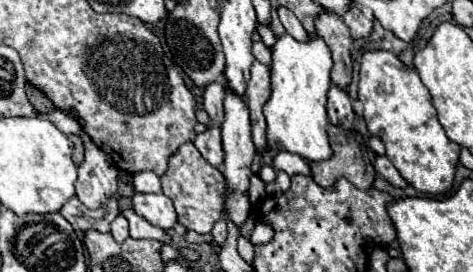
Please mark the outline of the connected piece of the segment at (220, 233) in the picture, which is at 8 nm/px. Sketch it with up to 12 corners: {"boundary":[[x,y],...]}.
{"boundary":[[225,220],[213,226],[213,244],[223,246],[227,238]]}

